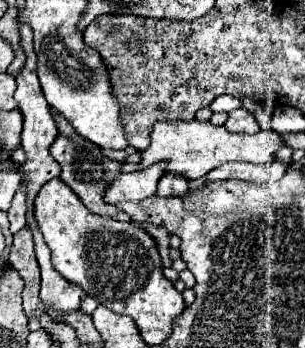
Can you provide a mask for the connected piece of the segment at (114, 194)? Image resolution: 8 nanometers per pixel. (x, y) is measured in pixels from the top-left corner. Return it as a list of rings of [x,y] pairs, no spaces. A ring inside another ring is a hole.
[[[166,162],[154,163],[148,169],[134,171],[134,173],[120,173],[110,187],[106,187],[106,203],[118,201],[140,201],[146,197],[156,195],[158,179],[164,175]]]

